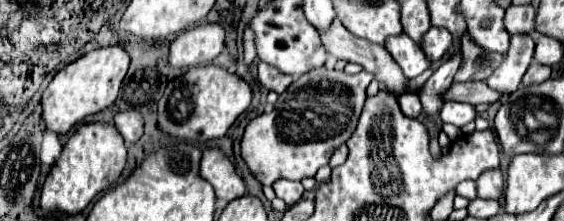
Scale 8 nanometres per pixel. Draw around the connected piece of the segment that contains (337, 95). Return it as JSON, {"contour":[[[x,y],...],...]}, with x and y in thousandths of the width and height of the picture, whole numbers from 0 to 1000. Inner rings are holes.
{"contour":[[[559,312],[530,348],[527,367],[520,367],[516,394],[495,430],[484,502],[452,529],[434,584],[434,611],[427,638],[427,710],[438,738],[441,774],[452,792],[452,810],[463,837],[484,837],[491,810],[534,819],[537,801],[559,801],[562,765],[583,738],[590,674],[612,647],[629,593],[633,538],[647,466],[647,403],[661,357],[665,339],[651,321],[640,321],[637,339],[612,339],[598,321]]]}

